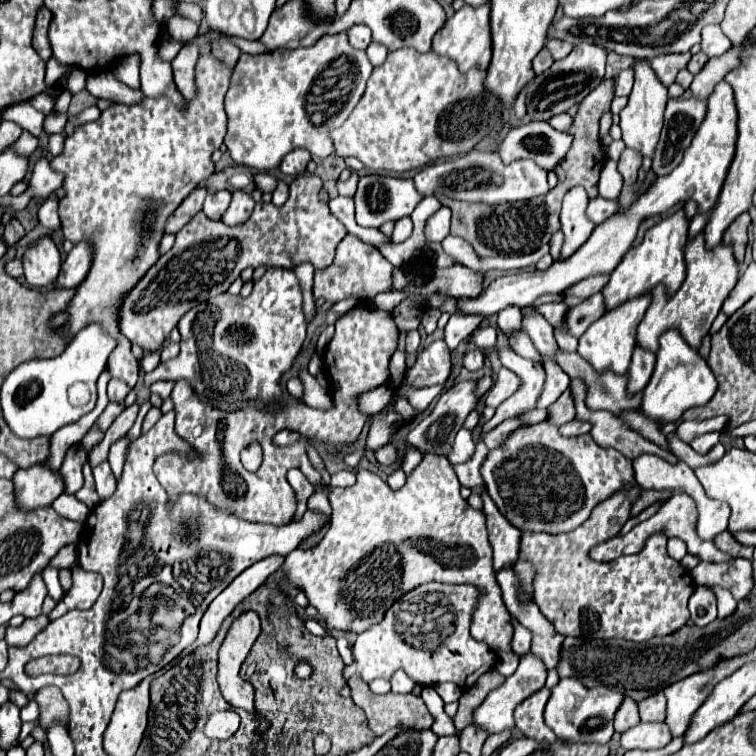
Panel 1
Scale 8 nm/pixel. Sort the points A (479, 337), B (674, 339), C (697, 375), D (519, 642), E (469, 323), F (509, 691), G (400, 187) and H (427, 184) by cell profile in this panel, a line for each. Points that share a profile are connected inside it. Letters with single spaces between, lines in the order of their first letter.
A
B C
D
E
F
G
H

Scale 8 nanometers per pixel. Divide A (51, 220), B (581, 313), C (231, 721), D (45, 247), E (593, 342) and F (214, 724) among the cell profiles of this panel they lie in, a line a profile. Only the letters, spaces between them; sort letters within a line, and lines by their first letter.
A
B
C F
D
E

